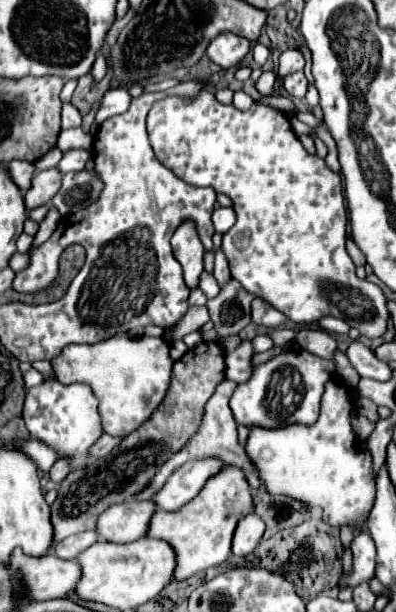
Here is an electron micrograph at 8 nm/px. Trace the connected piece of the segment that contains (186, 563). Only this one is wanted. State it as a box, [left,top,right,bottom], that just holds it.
[146,464,252,580]

